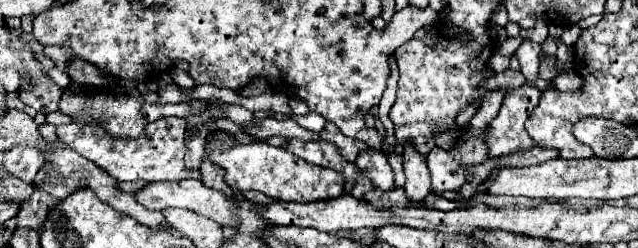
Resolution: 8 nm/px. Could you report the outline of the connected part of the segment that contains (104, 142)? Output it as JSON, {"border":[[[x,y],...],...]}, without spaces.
{"border":[[[164,117],[148,123],[140,137],[136,139],[112,139],[104,127],[96,125],[58,125],[58,139],[70,149],[78,151],[86,159],[94,161],[108,175],[118,181],[180,181],[180,179],[200,179],[200,171],[186,169],[184,165],[186,119]]]}

